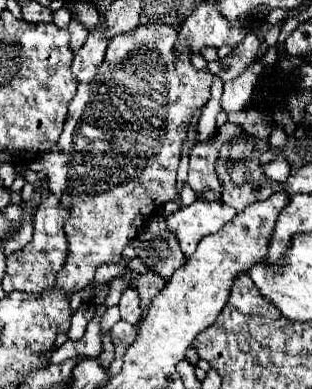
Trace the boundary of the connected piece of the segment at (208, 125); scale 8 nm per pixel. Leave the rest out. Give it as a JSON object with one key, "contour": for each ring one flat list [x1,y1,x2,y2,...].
{"contour":[[214,76,211,86,211,96,203,106,200,120,198,122,197,139,199,142,208,142,216,132,216,118,221,112,221,97,224,90,224,82]]}

